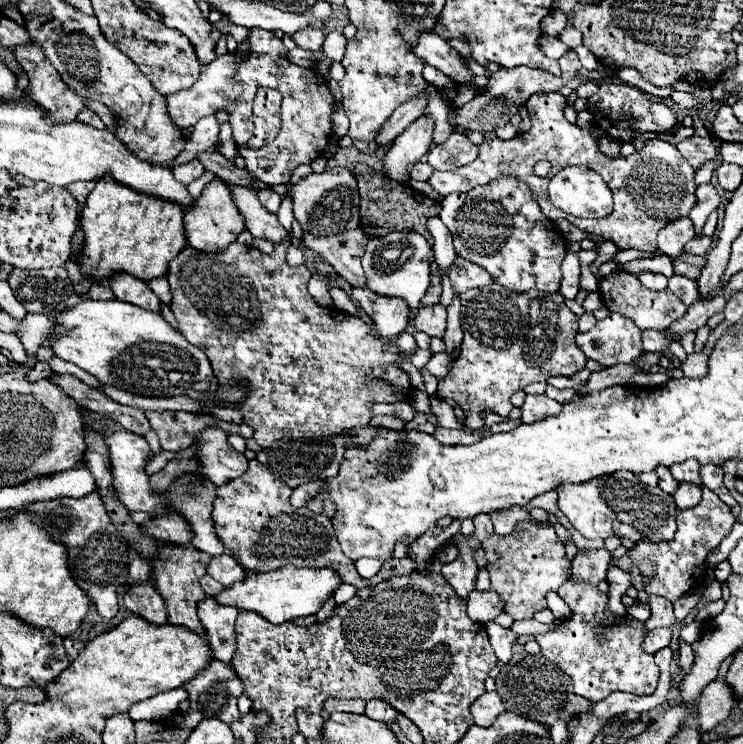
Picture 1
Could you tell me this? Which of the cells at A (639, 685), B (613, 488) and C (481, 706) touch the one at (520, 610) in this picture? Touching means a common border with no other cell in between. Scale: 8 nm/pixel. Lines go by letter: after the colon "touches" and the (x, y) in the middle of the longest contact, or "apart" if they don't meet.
A: touches (563, 583)
B: apart
C: apart

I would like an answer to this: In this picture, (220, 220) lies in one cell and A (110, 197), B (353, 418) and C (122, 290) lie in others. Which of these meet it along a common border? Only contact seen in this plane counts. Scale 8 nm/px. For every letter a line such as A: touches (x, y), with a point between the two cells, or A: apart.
A: touches (183, 228)
B: touches (210, 251)
C: apart

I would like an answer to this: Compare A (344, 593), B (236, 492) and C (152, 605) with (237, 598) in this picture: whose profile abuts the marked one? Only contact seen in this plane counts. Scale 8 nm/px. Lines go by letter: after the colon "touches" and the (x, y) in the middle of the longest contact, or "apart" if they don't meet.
A: touches (335, 589)
B: touches (302, 566)
C: apart

